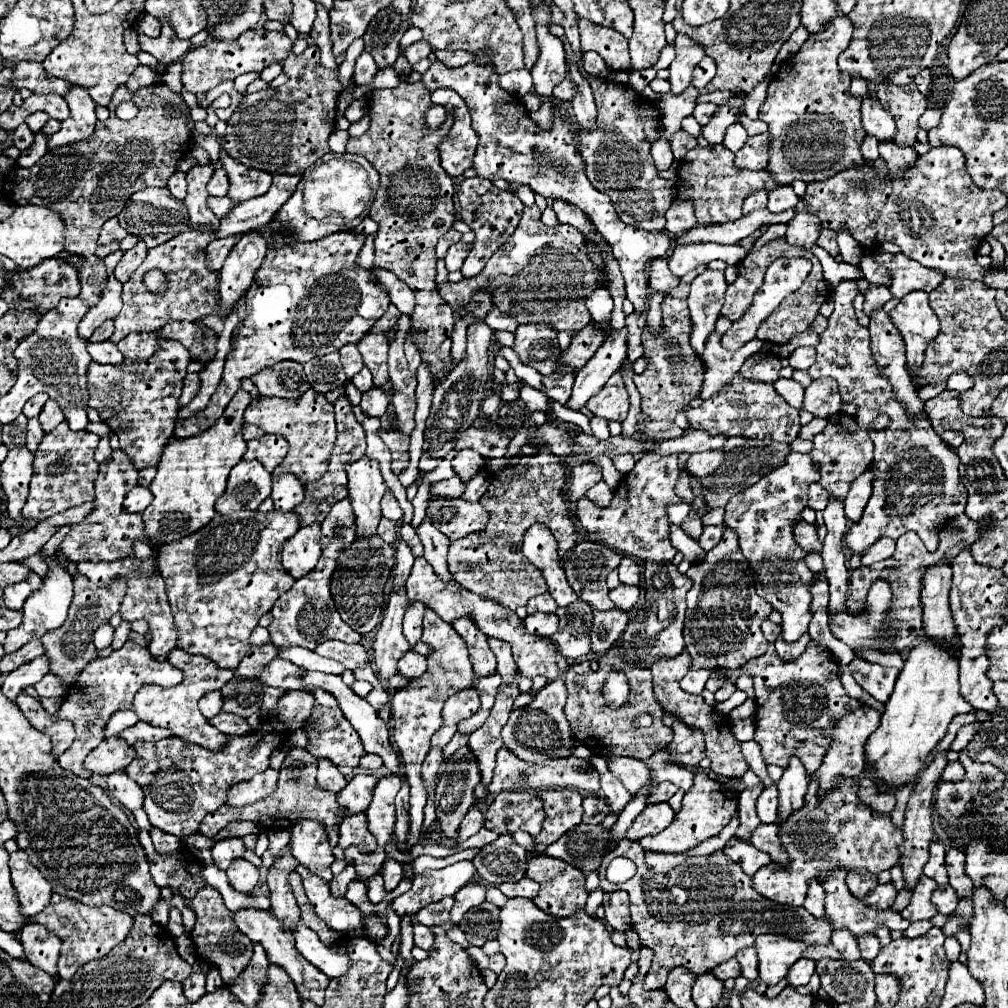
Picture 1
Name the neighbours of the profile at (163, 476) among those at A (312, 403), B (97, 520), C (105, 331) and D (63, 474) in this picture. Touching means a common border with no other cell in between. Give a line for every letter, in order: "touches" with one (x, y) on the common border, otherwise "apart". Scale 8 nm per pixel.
A: touches (244, 411)
B: touches (146, 533)
C: apart
D: apart

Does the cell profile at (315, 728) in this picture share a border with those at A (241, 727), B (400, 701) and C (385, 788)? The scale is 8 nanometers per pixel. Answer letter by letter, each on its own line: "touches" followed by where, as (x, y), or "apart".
A: apart
B: apart
C: apart

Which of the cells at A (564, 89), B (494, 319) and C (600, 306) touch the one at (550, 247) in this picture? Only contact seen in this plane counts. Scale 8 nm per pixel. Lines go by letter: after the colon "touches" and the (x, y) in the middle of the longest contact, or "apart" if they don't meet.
A: apart
B: touches (506, 314)
C: touches (586, 303)

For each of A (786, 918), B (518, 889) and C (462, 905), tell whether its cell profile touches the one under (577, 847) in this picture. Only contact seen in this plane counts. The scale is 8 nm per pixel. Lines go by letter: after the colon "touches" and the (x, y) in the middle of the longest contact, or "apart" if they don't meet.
A: touches (602, 857)
B: apart
C: apart

